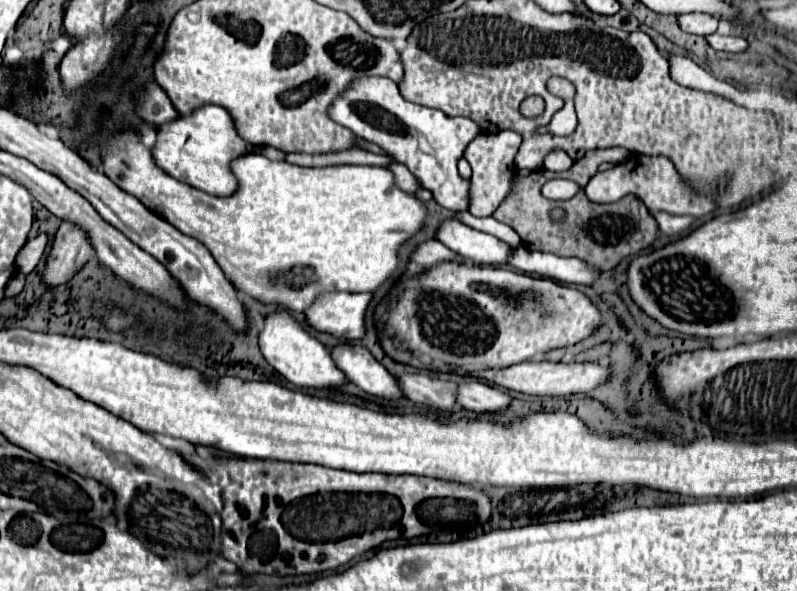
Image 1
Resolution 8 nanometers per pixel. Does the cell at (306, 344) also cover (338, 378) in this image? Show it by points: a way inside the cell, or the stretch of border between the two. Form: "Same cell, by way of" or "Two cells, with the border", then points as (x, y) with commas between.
Same cell, by way of (313, 374)

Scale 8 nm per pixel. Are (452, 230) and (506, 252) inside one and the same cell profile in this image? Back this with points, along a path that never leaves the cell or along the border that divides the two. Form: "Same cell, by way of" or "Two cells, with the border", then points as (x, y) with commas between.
Same cell, by way of (477, 250)

